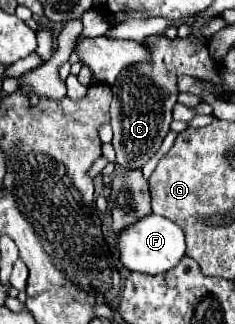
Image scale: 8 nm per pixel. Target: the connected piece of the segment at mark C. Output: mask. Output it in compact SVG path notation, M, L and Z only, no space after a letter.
M149 36L143 42L151 54L149 62L127 66L119 72L113 88L111 102L111 128L113 128L113 148L117 154L117 164L123 168L141 168L149 158L155 156L163 138L169 132L171 110L177 102L177 76L193 76L201 80L217 80L215 64L209 56L206 42L195 40L193 36L169 40L167 36Z

